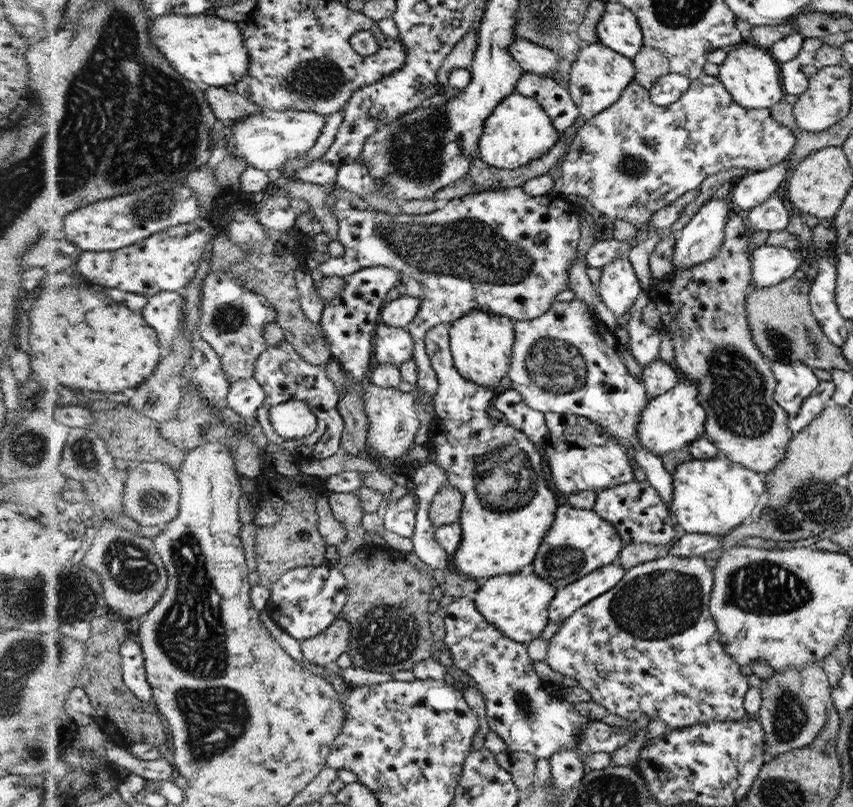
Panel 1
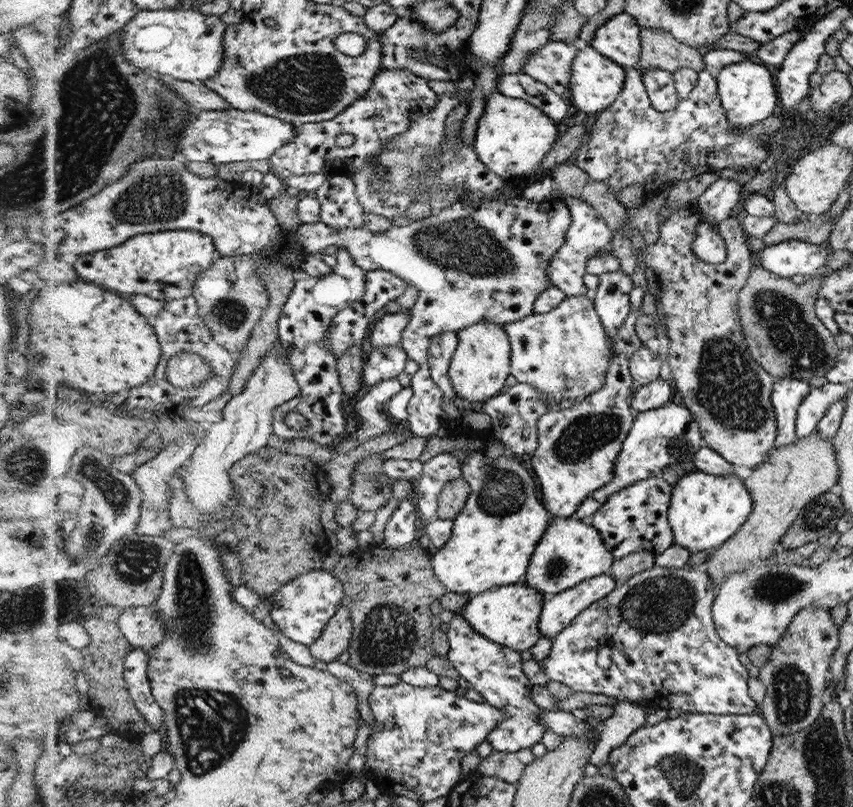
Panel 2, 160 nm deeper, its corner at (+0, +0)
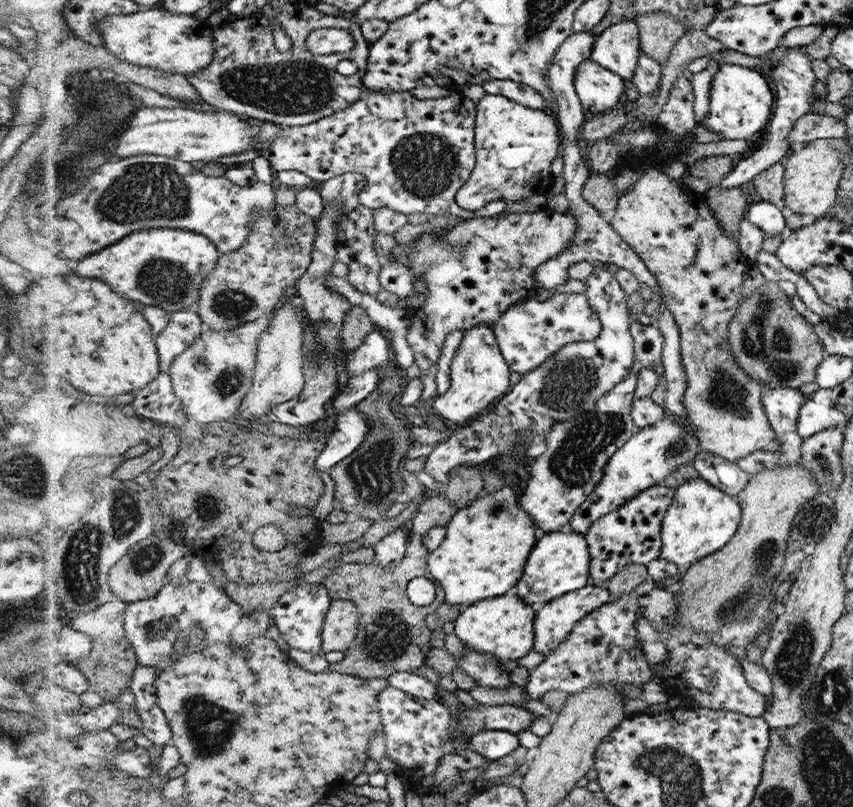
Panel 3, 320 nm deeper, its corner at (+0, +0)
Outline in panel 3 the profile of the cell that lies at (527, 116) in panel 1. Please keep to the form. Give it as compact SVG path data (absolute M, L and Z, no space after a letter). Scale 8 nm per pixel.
M486 94L477 104L477 113L475 116L475 168L464 186L461 186L456 192L455 201L458 206L466 210L480 210L489 202L498 201L503 198L506 202L518 202L528 196L544 193L553 184L554 176L550 171L554 158L558 158L558 148L560 148L560 134L558 134L558 126L554 122L552 116L548 116L548 112L544 114L542 110L534 110L533 107L522 106L521 103L514 102L513 99L505 98L504 95Z

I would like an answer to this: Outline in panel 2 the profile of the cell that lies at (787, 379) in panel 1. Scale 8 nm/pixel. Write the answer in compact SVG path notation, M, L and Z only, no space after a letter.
M783 376L773 385L772 403L778 422L777 440L774 448L788 446L798 438L796 435L797 410L810 392L805 379Z

